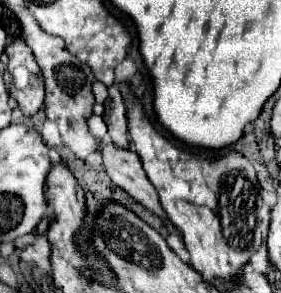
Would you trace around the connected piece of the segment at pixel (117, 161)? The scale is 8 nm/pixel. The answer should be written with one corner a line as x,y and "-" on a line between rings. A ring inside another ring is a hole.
101,142
99,152
103,156
103,166
105,166
105,172
109,174
109,178
119,188
127,190
137,202
147,206
147,210
159,214
165,220
169,232
177,232
169,224
169,220
167,220
167,216
165,216
165,212
163,212
163,208
159,204
157,192
155,192
153,184
149,182
149,178
145,176
145,170
141,166
141,160
139,160
137,152
123,150
123,148
115,146
113,142

